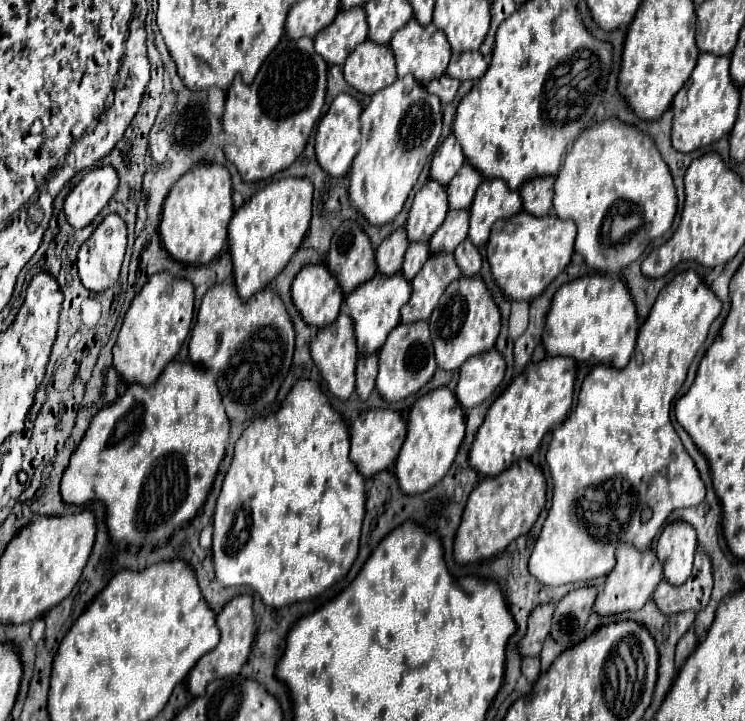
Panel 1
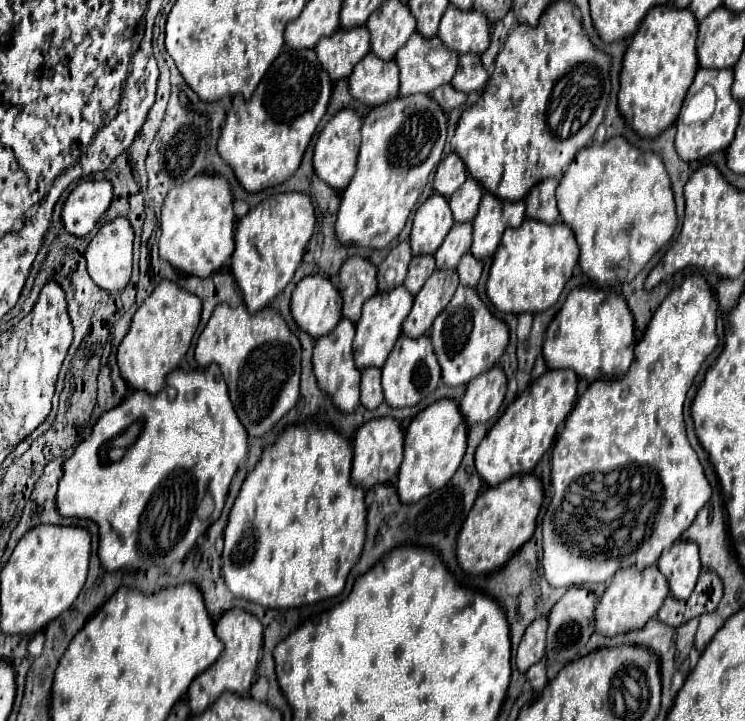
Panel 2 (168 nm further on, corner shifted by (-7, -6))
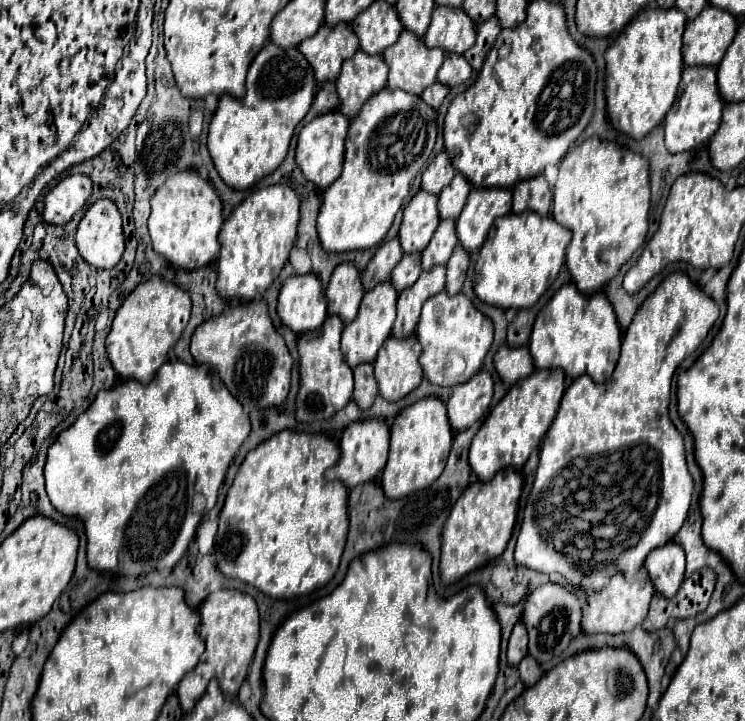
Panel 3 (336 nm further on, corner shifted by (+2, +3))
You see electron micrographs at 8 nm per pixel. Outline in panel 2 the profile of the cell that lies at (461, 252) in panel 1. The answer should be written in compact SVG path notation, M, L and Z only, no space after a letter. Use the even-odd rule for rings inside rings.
M471 253L463 255L459 265L457 265L457 273L459 273L459 281L461 285L465 287L475 287L479 277L481 277L481 271L483 271L483 263L479 259L475 259Z

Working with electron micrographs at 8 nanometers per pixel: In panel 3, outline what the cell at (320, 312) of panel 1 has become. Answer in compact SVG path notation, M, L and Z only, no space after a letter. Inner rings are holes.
M290 276L278 296L278 316L296 334L320 328L328 314L318 276Z

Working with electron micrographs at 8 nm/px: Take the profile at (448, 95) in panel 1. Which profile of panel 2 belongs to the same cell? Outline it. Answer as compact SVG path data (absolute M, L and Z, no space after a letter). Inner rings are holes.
M441 85L441 89L435 89L431 97L433 97L433 101L439 103L439 107L443 111L451 111L467 99L467 93L461 93L457 89L453 89L453 85Z

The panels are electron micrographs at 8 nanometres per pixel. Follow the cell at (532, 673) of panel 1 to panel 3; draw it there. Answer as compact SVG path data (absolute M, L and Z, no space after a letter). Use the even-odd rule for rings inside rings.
M526 656L526 658L520 662L518 670L520 670L520 678L522 678L522 682L524 682L526 686L536 684L536 682L540 680L540 676L542 676L542 670L540 670L538 662L532 660L532 656Z

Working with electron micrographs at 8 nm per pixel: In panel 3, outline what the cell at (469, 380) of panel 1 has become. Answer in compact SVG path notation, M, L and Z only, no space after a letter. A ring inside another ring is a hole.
M480 370L468 384L458 384L452 388L452 396L446 404L448 420L454 430L464 430L472 426L492 402L492 376L486 370Z

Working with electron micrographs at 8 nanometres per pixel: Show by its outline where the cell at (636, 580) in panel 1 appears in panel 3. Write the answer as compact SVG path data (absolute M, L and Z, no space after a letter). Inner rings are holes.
M640 568L632 578L626 578L624 574L618 572L610 578L610 582L602 590L598 590L586 598L586 604L582 608L582 630L586 634L630 632L638 624L642 624L644 616L648 614L652 596L654 596L654 586L648 578L646 568Z

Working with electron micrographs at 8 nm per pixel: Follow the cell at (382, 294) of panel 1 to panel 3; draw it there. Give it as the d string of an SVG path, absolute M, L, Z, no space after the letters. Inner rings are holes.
M392 282L378 284L364 294L356 320L350 322L342 332L340 350L342 350L342 356L350 368L358 366L360 362L374 362L380 346L390 336L390 330L392 330L392 324L396 318L396 298L398 298L398 292L392 286Z

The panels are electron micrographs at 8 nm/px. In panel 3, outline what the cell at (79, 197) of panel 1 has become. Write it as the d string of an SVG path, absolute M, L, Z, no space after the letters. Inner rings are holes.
M84 174L62 178L44 198L44 222L64 226L86 204L92 194L92 180Z

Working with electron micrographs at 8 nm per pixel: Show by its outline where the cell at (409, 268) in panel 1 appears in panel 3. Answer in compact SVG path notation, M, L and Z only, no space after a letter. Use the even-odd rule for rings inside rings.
M404 254L398 266L392 270L392 284L402 292L410 284L414 284L422 272L422 256L420 254Z

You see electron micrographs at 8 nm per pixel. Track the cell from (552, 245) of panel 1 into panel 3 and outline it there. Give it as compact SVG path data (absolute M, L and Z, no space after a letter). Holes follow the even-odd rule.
M512 212L502 216L492 224L476 262L476 296L498 308L530 308L558 276L568 242L570 230L560 228L550 216L540 216L536 212Z

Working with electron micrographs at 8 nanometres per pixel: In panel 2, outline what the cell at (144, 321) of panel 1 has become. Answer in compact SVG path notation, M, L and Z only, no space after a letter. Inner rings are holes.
M161 281L133 315L131 327L119 345L117 365L121 369L123 379L131 387L143 389L149 395L159 393L165 387L167 375L185 357L191 339L197 331L199 319L201 319L199 297L177 287L173 281Z

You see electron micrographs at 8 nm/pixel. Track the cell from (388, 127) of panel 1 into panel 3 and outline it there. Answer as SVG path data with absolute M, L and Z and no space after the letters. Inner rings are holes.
M384 88L380 90L376 96L370 96L366 100L366 104L362 106L362 110L358 112L356 118L352 118L350 122L350 128L348 128L348 138L346 138L346 154L344 154L344 170L340 174L340 178L326 188L324 192L324 200L322 200L322 208L320 208L320 214L318 214L318 236L320 236L320 242L322 246L328 250L328 252L348 252L348 250L364 250L364 248L372 248L372 246L378 246L386 232L390 230L392 222L394 222L394 216L396 212L400 210L406 194L410 192L410 186L412 186L412 180L414 176L428 164L430 160L430 154L432 154L432 148L434 148L434 140L436 140L436 110L428 104L424 104L424 100L420 100L420 96L414 96L414 94L408 94L408 92L402 92L402 90L390 90L390 88Z

